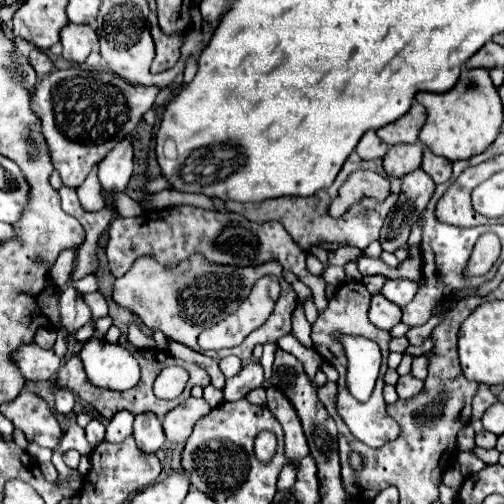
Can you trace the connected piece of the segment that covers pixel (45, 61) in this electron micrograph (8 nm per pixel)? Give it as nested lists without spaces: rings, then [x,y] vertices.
[[[33,48],[33,50],[31,50],[31,54],[29,54],[29,64],[33,66],[33,70],[37,72],[39,78],[45,76],[45,74],[49,74],[51,68],[53,68],[53,62],[51,62],[39,48]]]

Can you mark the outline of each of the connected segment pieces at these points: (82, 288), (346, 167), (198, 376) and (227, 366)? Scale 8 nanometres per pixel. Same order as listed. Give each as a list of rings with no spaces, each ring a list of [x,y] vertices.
[[[85,276],[85,278],[81,278],[81,280],[77,280],[77,282],[71,282],[71,278],[67,280],[67,288],[75,288],[77,292],[81,292],[81,294],[87,294],[87,292],[95,292],[97,290],[97,278],[95,276]]]
[[[353,152],[353,154],[345,160],[345,164],[343,164],[343,168],[341,168],[339,174],[349,174],[349,176],[351,176],[351,174],[357,172],[357,170],[373,170],[373,172],[385,174],[379,158],[377,158],[377,160],[361,160],[361,158]]]
[[[185,364],[185,370],[187,370],[187,372],[191,372],[191,378],[189,378],[189,382],[187,382],[187,386],[185,386],[183,394],[179,396],[179,400],[189,398],[189,392],[191,392],[191,388],[193,388],[195,384],[199,384],[199,386],[207,386],[207,384],[209,384],[209,376],[207,376],[207,372],[205,372],[201,366]]]
[[[227,356],[227,358],[219,360],[219,366],[225,372],[225,378],[231,378],[241,370],[241,360],[237,356]]]

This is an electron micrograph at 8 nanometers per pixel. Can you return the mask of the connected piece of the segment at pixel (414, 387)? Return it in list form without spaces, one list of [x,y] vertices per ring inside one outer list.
[[[411,374],[401,376],[399,382],[397,382],[397,394],[399,394],[401,400],[413,398],[413,396],[417,396],[421,390],[423,390],[423,382],[417,380],[417,378],[413,378]]]

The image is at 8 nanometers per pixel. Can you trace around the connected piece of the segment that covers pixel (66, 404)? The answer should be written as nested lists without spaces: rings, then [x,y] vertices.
[[[57,390],[55,392],[55,402],[57,402],[57,412],[59,414],[69,414],[73,410],[73,404],[75,404],[75,396],[71,390]]]

